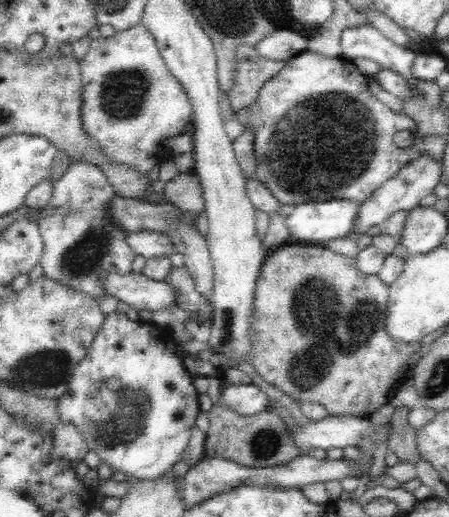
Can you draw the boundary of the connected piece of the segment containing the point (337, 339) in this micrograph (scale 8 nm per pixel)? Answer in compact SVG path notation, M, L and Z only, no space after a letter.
M295 240L287 241L280 246L270 250L264 258L261 272L259 273L256 289L254 290L254 303L252 304L252 326L251 346L246 354L246 362L263 377L265 382L279 388L281 392L288 394L299 402L313 402L322 404L327 413L333 416L351 415L359 418L368 418L377 408L390 402L391 394L406 380L402 366L408 361L408 356L414 353L421 345L421 342L412 344L397 341L384 329L384 314L386 313L388 301L388 285L378 275L363 274L357 266L356 258L350 258L331 251L324 244L311 244Z

